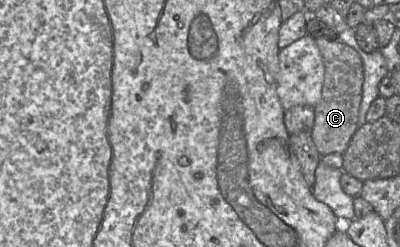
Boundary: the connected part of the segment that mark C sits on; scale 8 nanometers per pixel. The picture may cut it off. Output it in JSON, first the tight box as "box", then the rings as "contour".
{"box":[312,38,364,156],"contour":[[[316,38],[325,73],[320,101],[314,107],[312,140],[321,156],[343,154],[358,129],[359,108],[362,100],[364,66],[359,53],[351,46],[336,40]]]}

